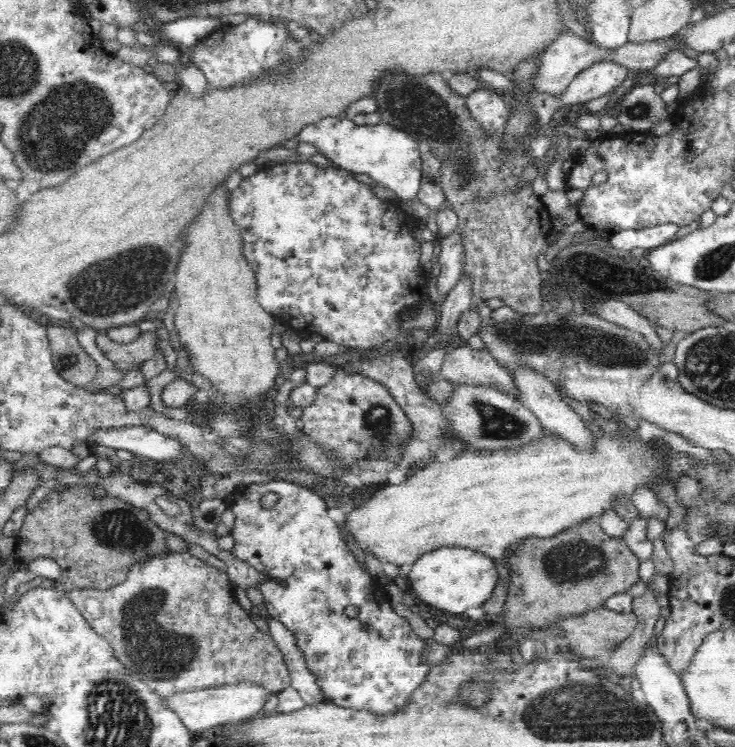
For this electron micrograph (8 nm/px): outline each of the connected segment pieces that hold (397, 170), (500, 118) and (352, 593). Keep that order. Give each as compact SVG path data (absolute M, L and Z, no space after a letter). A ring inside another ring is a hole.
M327 117L308 124L299 133L299 141L314 144L322 155L343 170L368 175L377 184L396 193L396 200L399 202L417 199L424 178L421 172L421 145L405 131L384 123L356 126L351 119Z
M485 85L465 97L465 108L471 113L485 138L502 132L508 118L508 106L503 96Z
M272 479L264 483L250 483L244 489L244 492L235 494L228 504L235 514L235 522L231 530L231 535L234 539L234 548L231 550L232 554L238 557L238 560L243 560L245 563L252 566L252 568L258 570L261 575L269 578L260 585L260 591L262 591L265 601L264 612L270 616L270 618L279 620L286 629L294 634L296 644L304 654L307 668L314 674L316 682L322 689L324 698L338 707L352 708L356 709L356 711L364 709L364 711L368 711L368 713L372 713L372 715L378 717L401 713L406 708L408 701L412 698L413 692L421 684L424 684L426 677L430 674L430 670L432 670L432 666L427 664L427 662L423 662L423 651L430 642L418 637L416 632L412 630L408 620L396 614L392 606L390 606L389 596L385 593L384 588L377 585L370 573L367 574L356 561L356 558L352 555L352 551L346 546L346 541L342 539L338 523L334 522L334 520L328 516L326 503L324 503L324 499L322 499L322 492L316 489L307 489L306 487L302 487L302 485L292 482ZM267 492L276 492L276 496L280 496L280 499L276 500L276 505L273 508L263 508L260 505L260 498ZM351 605L358 607L358 615L355 618L345 614L346 608Z

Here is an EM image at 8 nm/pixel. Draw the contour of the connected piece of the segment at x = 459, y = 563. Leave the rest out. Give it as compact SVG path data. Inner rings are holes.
M440 547L420 556L411 566L406 583L413 597L418 597L430 607L448 612L450 615L461 615L465 614L470 608L483 607L496 589L496 582L498 582L499 576L494 560L484 555L484 553L471 548Z

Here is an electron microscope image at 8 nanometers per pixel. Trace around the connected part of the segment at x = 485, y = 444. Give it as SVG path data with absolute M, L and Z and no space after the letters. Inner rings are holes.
M458 385L454 398L441 404L443 413L451 422L451 432L461 438L467 448L475 451L519 449L541 441L544 436L543 424L539 418L514 396L503 394L495 388L476 385Z

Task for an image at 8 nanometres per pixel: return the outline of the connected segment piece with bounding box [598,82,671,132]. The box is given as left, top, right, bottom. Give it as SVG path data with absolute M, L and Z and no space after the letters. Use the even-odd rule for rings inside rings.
M638 82L618 100L608 100L604 110L598 114L615 117L619 124L632 127L633 132L649 132L650 126L670 117L670 111L654 84Z

